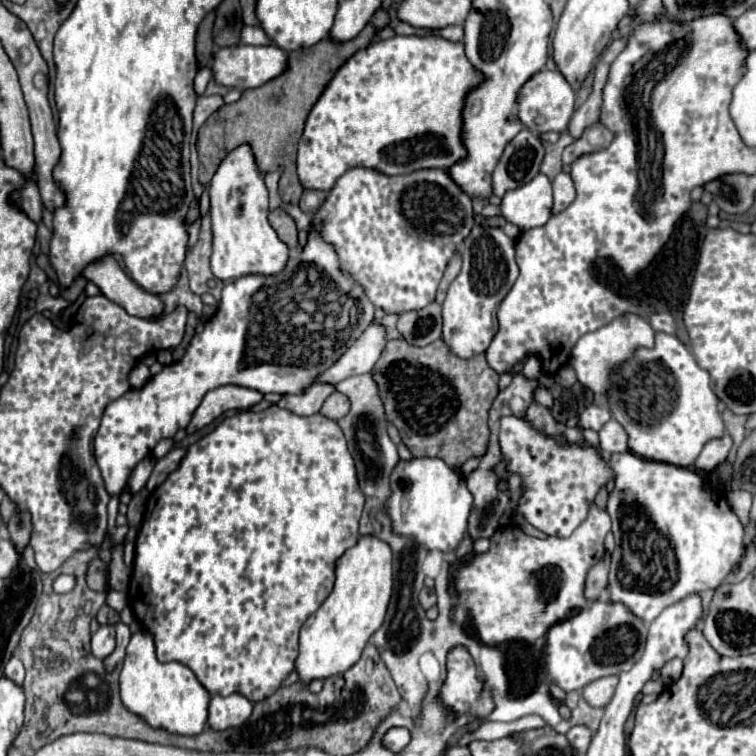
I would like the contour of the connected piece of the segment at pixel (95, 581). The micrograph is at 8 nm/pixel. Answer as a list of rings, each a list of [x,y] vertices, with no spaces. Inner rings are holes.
[[[95,558],[89,562],[87,566],[87,586],[91,590],[103,590],[105,588],[105,582],[107,582],[107,572],[105,572],[105,564]],[[103,568],[103,570],[101,570]]]

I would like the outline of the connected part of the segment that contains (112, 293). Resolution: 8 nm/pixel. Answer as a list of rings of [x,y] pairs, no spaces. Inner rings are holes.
[[[103,256],[87,264],[81,276],[97,284],[103,296],[125,308],[131,316],[155,316],[163,312],[163,302],[159,296],[139,288],[111,256]]]

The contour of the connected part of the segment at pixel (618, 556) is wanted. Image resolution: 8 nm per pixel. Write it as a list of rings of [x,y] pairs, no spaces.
[[[633,452],[613,454],[611,468],[615,470],[615,488],[609,494],[607,514],[613,520],[615,534],[615,552],[611,554],[611,572],[609,572],[609,598],[621,600],[629,610],[645,620],[647,624],[657,618],[663,608],[673,606],[675,602],[699,594],[703,590],[715,590],[721,582],[733,572],[733,568],[745,558],[745,530],[737,520],[735,512],[729,508],[729,502],[723,492],[701,490],[703,476],[673,464],[651,462],[639,458]]]

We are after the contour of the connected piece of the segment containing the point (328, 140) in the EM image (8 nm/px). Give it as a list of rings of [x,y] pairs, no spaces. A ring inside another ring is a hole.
[[[393,36],[353,54],[327,84],[313,106],[297,150],[297,176],[303,188],[331,190],[351,168],[371,168],[387,176],[409,174],[419,168],[453,166],[465,148],[461,144],[461,108],[465,94],[481,82],[469,64],[463,44],[437,36]]]

